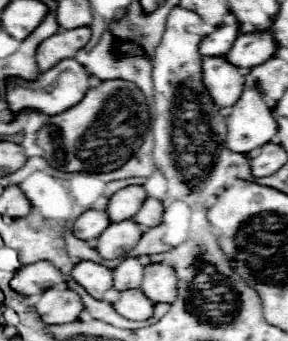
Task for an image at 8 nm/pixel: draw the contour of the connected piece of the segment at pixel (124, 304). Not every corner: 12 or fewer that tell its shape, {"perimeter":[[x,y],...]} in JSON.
{"perimeter":[[126,289],[114,309],[132,321],[146,321],[154,303],[140,289]]}

